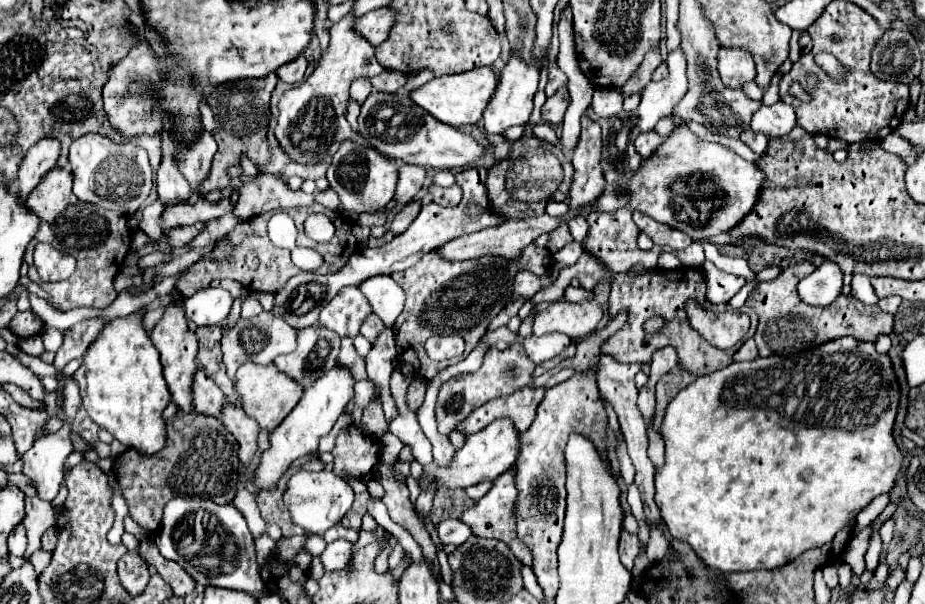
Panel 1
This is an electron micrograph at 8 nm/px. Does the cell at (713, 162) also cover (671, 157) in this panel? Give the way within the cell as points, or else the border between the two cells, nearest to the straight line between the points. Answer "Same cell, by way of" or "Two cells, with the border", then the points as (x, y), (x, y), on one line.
Same cell, by way of (690, 167)

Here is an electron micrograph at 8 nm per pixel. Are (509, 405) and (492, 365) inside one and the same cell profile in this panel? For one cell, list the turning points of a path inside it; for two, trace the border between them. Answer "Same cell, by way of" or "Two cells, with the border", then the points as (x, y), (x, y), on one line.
Two cells, with the border (454, 430), (459, 422), (462, 422), (471, 412), (480, 408), (483, 404), (514, 394), (532, 385)

